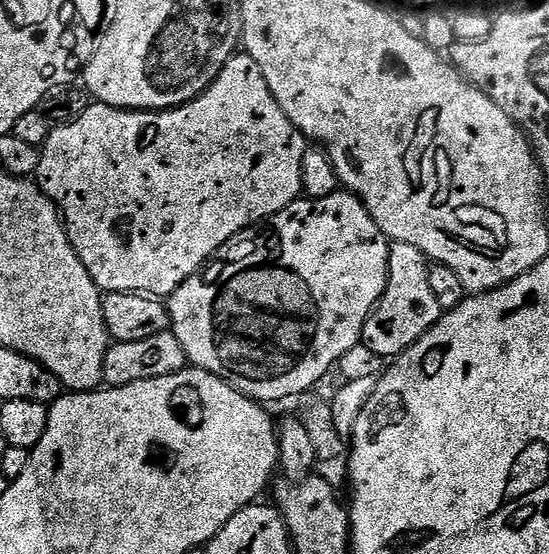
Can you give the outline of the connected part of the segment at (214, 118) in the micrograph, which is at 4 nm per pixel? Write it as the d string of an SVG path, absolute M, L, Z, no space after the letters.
M234 54L204 94L177 108L167 108L164 112L134 112L131 108L112 108L93 102L70 124L56 125L50 131L47 142L40 147L41 161L35 183L41 193L57 205L71 246L75 254L79 254L79 262L87 266L87 274L91 274L102 293L140 292L154 298L167 298L180 284L187 282L187 278L198 275L216 257L217 251L240 232L279 214L279 210L302 195L303 154L306 147L306 136L289 121L287 114L283 114L279 102L275 102L275 94L271 94L267 78L263 78L263 70L259 70L259 62L247 54Z

